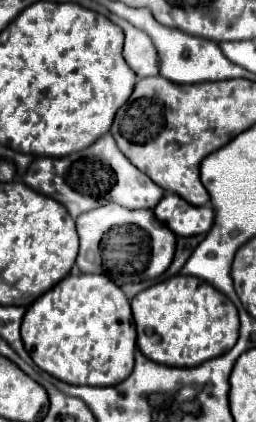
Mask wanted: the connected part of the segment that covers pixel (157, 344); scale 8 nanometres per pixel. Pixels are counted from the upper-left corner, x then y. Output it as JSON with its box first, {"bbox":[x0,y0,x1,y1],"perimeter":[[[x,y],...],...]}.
{"bbox":[131,276,239,368],"perimeter":[[[173,276],[145,288],[131,300],[137,326],[137,348],[149,360],[165,366],[191,368],[231,350],[239,336],[239,314],[235,304],[195,276]]]}

